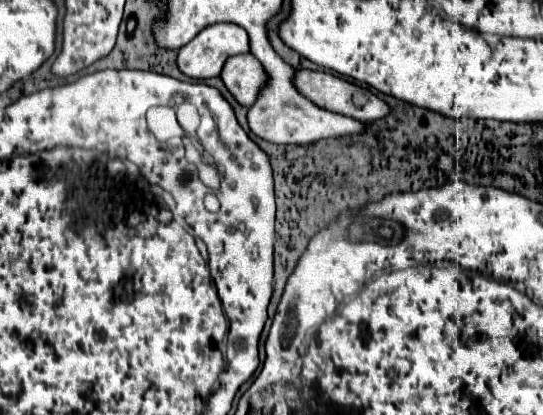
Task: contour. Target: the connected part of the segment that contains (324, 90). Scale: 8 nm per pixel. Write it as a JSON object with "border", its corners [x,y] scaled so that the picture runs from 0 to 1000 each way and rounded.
{"border":[[[545,169],[541,178],[541,207],[549,207],[549,222],[556,222],[564,236],[571,236],[582,255],[593,255],[597,265],[637,275],[641,284],[659,284],[663,294],[685,294],[696,284],[707,284],[718,260],[707,241],[692,236],[681,217],[645,202],[641,193],[615,183],[608,173],[578,173],[578,169]]]}

